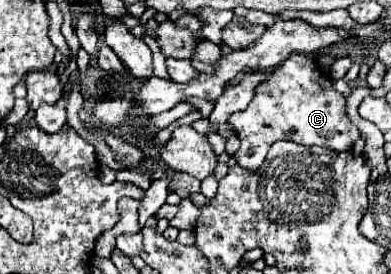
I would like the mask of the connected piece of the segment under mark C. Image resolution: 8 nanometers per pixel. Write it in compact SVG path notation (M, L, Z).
M289 55L281 67L271 71L267 83L259 87L249 107L229 117L227 123L235 127L241 141L241 147L233 155L237 165L257 171L269 147L279 139L307 147L319 145L333 151L347 151L361 137L359 129L347 117L345 97L333 87L329 75L323 69L317 69L317 65L317 59L311 55Z

